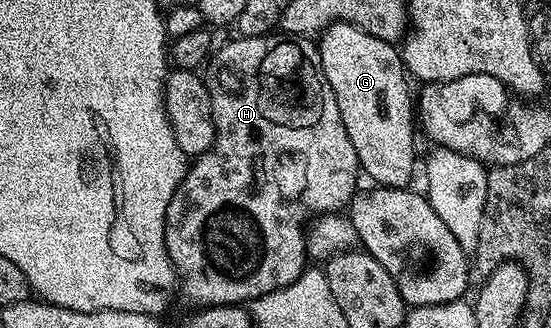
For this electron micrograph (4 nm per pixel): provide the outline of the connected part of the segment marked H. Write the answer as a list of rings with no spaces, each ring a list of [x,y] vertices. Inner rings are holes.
[[[271,33],[256,37],[234,37],[231,43],[220,47],[211,54],[208,66],[204,71],[206,88],[212,101],[214,143],[210,146],[209,151],[197,156],[187,166],[186,175],[180,181],[180,185],[168,205],[168,213],[164,221],[164,241],[168,249],[168,257],[174,263],[176,279],[180,284],[180,295],[183,295],[188,302],[195,303],[193,306],[198,309],[246,305],[262,295],[292,285],[292,281],[296,281],[302,276],[302,272],[308,266],[306,251],[308,224],[317,216],[341,212],[354,198],[360,187],[358,184],[360,168],[356,149],[352,149],[352,141],[348,141],[344,121],[340,121],[340,109],[336,105],[332,85],[328,85],[328,77],[324,77],[318,43],[310,37]]]

